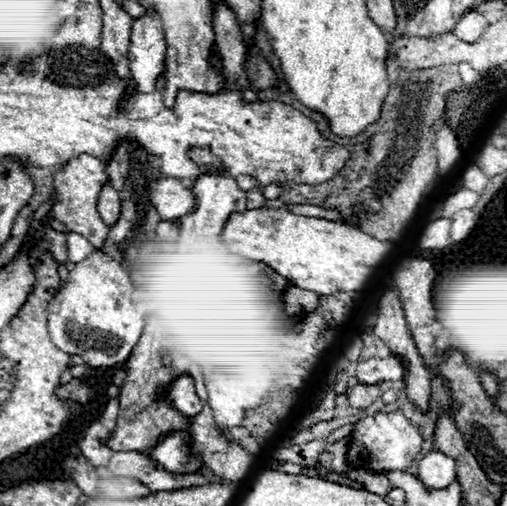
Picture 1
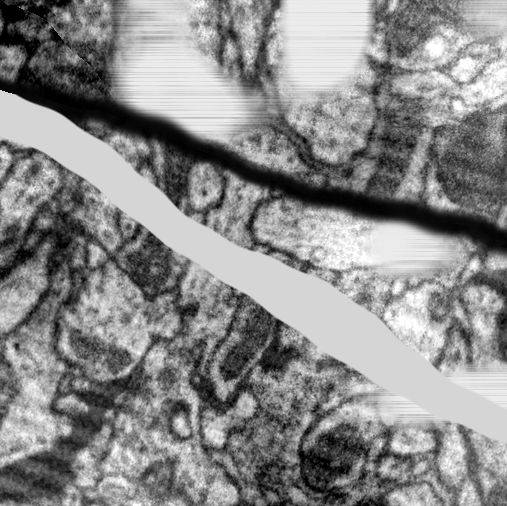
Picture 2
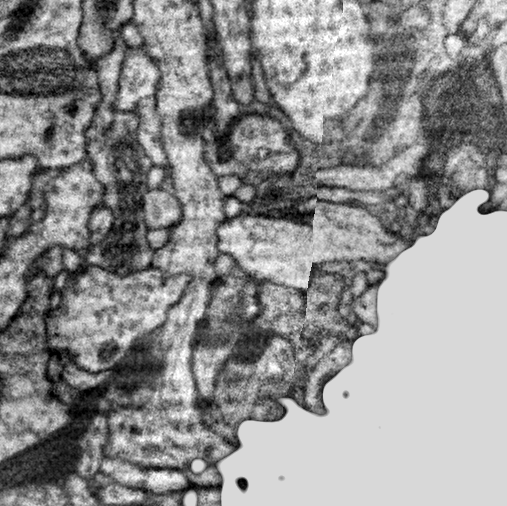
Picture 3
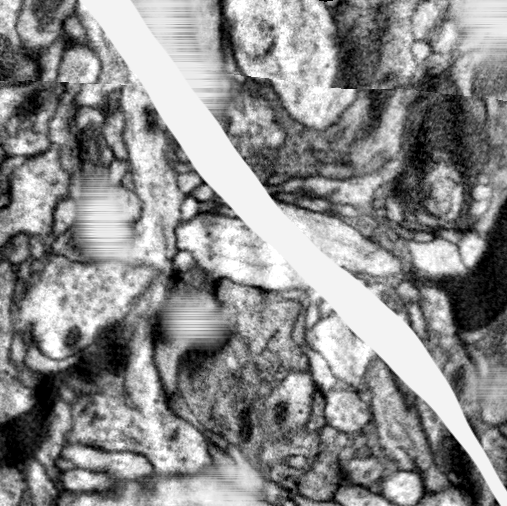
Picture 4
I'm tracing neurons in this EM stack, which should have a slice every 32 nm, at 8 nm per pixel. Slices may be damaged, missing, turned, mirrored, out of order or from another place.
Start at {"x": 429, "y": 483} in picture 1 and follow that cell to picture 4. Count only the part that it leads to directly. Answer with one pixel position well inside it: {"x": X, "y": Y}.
{"x": 404, "y": 487}

